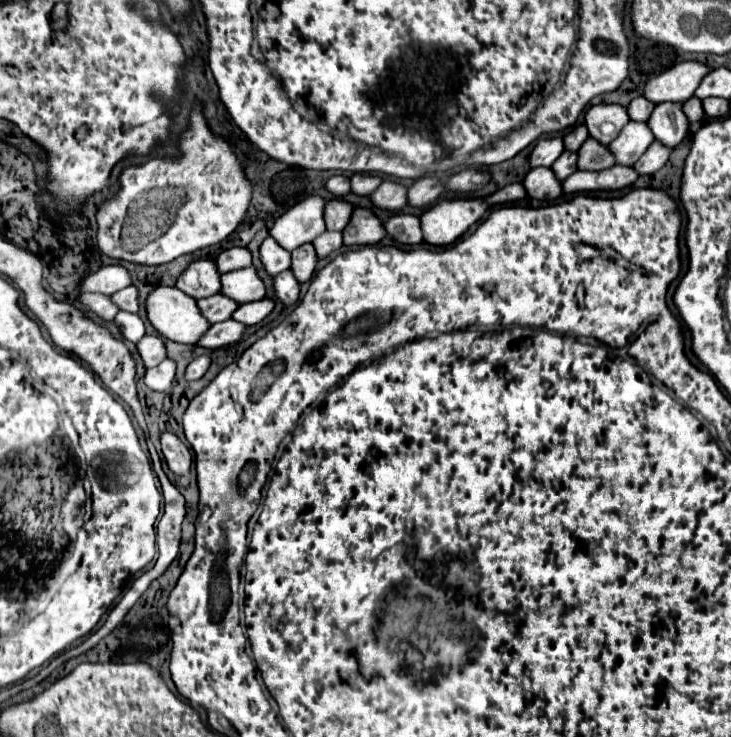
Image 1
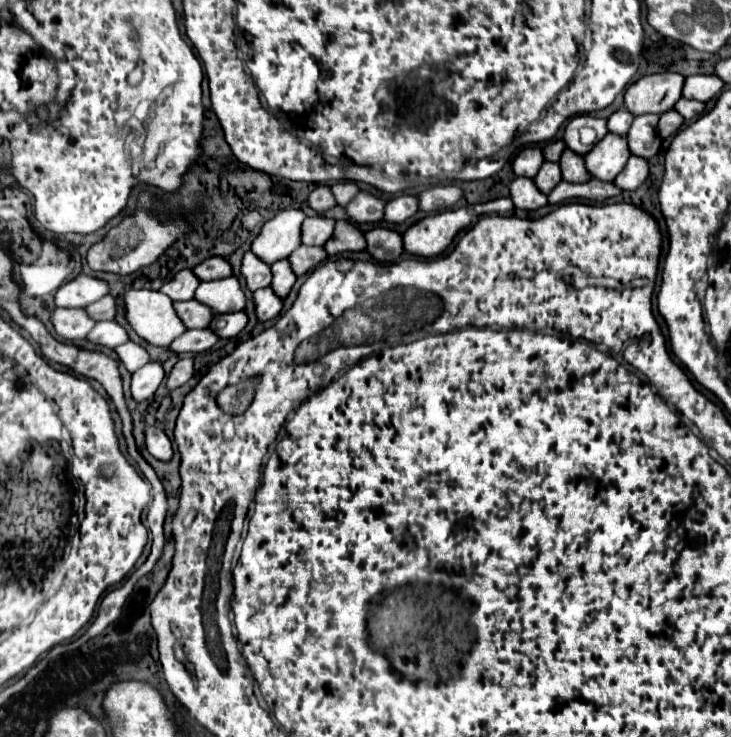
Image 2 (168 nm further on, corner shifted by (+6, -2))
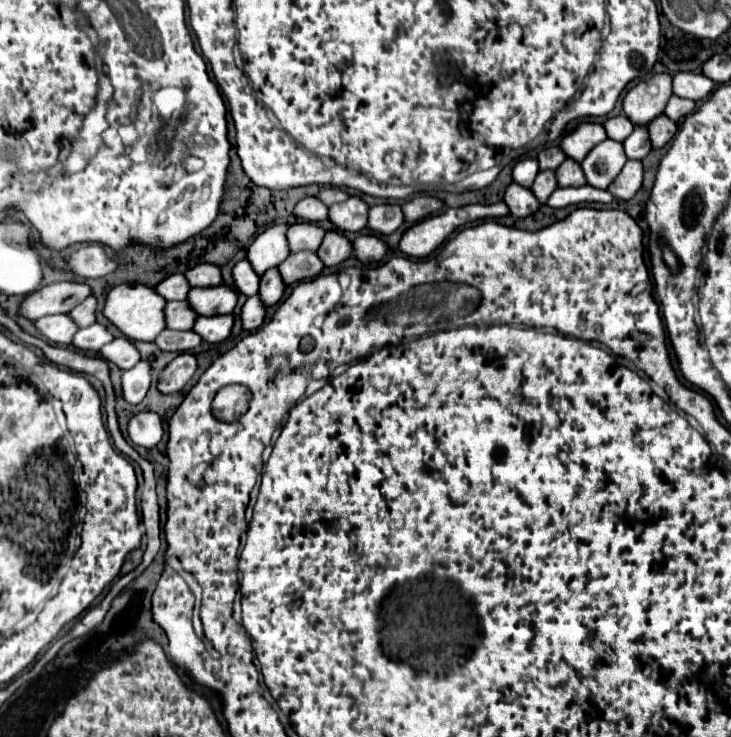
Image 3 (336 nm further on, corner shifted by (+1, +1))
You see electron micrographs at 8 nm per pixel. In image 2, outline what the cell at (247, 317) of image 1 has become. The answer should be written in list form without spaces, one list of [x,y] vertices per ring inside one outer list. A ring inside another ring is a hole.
[[[232,312],[232,314],[216,314],[210,322],[210,330],[218,338],[234,338],[244,326],[248,318],[244,312]]]

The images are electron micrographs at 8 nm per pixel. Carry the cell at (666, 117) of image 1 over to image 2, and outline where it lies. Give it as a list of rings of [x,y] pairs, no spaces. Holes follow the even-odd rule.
[[[644,114],[634,118],[632,128],[626,134],[630,154],[648,160],[660,150],[662,140],[656,138],[656,118],[656,114]]]

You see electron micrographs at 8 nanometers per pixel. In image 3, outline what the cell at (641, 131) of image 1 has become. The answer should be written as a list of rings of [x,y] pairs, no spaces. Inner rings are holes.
[[[605,139],[583,159],[581,167],[585,171],[587,183],[597,189],[607,189],[613,179],[621,173],[625,165],[625,149],[613,139]]]

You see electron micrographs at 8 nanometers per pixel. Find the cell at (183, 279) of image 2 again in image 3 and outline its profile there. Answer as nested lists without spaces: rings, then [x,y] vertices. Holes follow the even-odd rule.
[[[175,273],[175,275],[169,275],[167,279],[163,279],[155,291],[165,297],[167,301],[183,301],[187,299],[187,293],[189,293],[189,281],[185,281],[185,275],[183,273]]]

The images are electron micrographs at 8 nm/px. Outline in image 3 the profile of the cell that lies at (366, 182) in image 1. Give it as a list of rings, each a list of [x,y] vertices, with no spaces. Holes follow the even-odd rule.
[[[325,187],[319,195],[317,195],[325,205],[333,205],[333,203],[341,203],[345,199],[349,199],[349,195],[343,191],[343,189],[337,189],[337,187]]]

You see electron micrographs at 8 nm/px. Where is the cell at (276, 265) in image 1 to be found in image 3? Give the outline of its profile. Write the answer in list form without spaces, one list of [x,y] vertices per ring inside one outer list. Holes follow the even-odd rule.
[[[243,259],[233,267],[233,277],[235,277],[235,285],[241,293],[245,293],[247,297],[257,295],[257,287],[259,287],[261,277],[257,273],[253,273],[249,259]]]

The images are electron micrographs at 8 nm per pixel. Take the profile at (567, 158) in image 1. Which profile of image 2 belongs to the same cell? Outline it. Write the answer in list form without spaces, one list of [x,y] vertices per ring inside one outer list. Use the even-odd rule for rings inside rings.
[[[544,162],[540,172],[536,174],[534,178],[534,184],[538,190],[542,190],[542,194],[548,194],[554,190],[554,186],[562,180],[562,174],[560,174],[560,166],[556,162]]]

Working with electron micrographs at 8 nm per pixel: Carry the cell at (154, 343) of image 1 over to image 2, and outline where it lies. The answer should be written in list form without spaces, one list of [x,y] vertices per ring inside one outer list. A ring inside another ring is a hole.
[[[128,340],[128,342],[124,342],[124,344],[120,344],[120,346],[116,346],[116,348],[114,348],[114,352],[118,354],[120,362],[124,364],[124,368],[126,368],[128,372],[134,372],[134,370],[142,368],[142,366],[150,360],[148,352],[146,352],[140,344],[130,342],[130,340]]]

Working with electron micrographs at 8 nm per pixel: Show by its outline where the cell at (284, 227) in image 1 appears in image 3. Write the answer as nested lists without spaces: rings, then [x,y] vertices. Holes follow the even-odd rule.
[[[273,225],[267,231],[263,231],[261,235],[257,235],[257,239],[251,243],[249,251],[247,251],[247,259],[251,261],[253,269],[263,275],[267,269],[277,267],[281,261],[285,261],[289,257],[289,241],[285,239],[289,231],[289,225]]]

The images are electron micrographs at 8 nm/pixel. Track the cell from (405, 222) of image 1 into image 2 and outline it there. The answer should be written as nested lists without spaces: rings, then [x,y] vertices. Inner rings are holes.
[[[372,228],[364,234],[366,250],[378,262],[392,262],[402,254],[402,236],[388,228]]]

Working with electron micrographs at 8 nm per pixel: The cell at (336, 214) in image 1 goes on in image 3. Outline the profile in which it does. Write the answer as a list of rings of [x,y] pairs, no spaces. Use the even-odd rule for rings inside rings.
[[[301,221],[301,223],[291,225],[289,233],[287,233],[287,241],[289,241],[291,253],[303,251],[303,249],[317,251],[317,247],[321,245],[323,237],[325,237],[325,229],[313,225],[309,221]]]

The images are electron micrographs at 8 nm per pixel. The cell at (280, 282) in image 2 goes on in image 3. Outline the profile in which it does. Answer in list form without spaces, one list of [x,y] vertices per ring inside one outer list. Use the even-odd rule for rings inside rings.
[[[273,267],[273,271],[265,271],[261,275],[261,289],[259,295],[265,305],[275,305],[285,293],[285,281],[279,275],[279,269]]]

